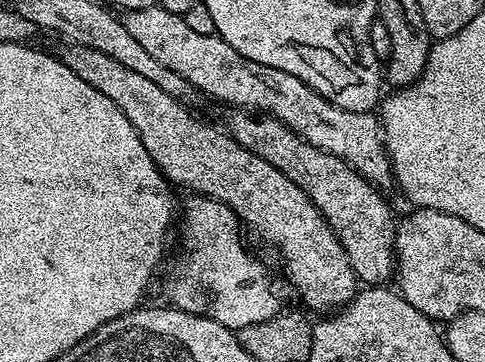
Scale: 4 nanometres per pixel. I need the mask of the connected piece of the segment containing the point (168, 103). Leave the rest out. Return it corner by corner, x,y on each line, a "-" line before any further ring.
71,42
61,45
57,56
60,61
89,83
89,87
101,91
105,99
113,99
121,107
121,115
133,123
149,159
162,171
172,186
191,189
192,194
212,197
225,203
235,216
259,241
275,248
283,260
283,273
287,281
299,292
304,310
312,309
315,315
330,315
349,304
357,292
357,278
349,263
345,247
324,221
321,211
286,175
281,175
273,163
265,163
261,155
253,155
232,139
230,132
218,129
190,113
184,102
173,99
151,82
122,66
117,59
102,54
91,47

